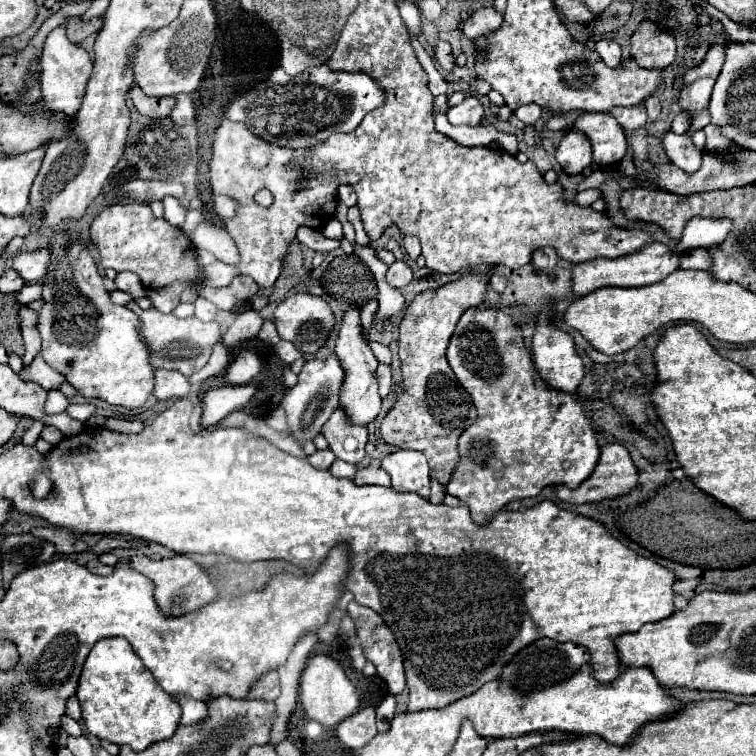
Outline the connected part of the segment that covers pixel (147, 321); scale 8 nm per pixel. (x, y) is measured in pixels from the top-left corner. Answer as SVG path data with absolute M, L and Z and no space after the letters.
M135 302L128 303L127 308L136 312L142 320L142 338L146 338L146 342L150 344L150 364L154 368L178 370L184 376L192 376L208 362L214 344L222 340L222 328L218 322L202 322L194 316L182 320L174 314L164 314L154 308L142 312Z

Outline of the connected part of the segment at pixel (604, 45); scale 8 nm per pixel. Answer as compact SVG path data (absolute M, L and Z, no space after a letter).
M600 40L596 42L596 52L600 54L600 58L610 66L610 68L616 68L622 60L622 52L620 52L620 46L614 42L614 40Z

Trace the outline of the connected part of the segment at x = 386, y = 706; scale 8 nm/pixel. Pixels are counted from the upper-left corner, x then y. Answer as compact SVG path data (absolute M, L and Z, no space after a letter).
M386 698L378 708L376 708L376 718L378 718L378 732L386 732L390 728L390 722L396 714L396 700Z

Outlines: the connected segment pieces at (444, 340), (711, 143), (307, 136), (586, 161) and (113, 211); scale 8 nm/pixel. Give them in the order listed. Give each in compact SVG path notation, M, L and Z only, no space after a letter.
M488 266L484 272L468 270L458 280L448 282L434 290L424 290L408 304L404 320L400 324L400 360L402 360L402 394L396 406L384 416L380 434L388 444L398 448L418 450L428 458L430 474L446 486L452 470L460 462L458 438L476 420L476 408L470 394L456 380L446 360L446 348L458 318L472 306L480 306L490 276L496 266Z
M708 124L703 131L706 135L706 150L714 150L714 152L722 152L726 148L736 148L736 144L732 140L728 140L726 136L720 134L718 126Z
M280 66L254 88L230 98L230 120L242 122L262 140L290 148L310 150L330 134L352 132L362 118L382 106L386 92L362 72L336 72L328 66L314 66L302 74L288 76Z
M578 132L566 134L556 150L556 160L568 176L580 176L582 170L592 164L592 146L588 138Z
M114 204L104 208L90 226L90 242L96 246L104 268L114 268L116 272L130 270L138 274L146 290L162 290L178 280L192 288L202 284L202 268L194 256L194 246L190 238L180 228L170 226L164 218L154 218L148 204Z

